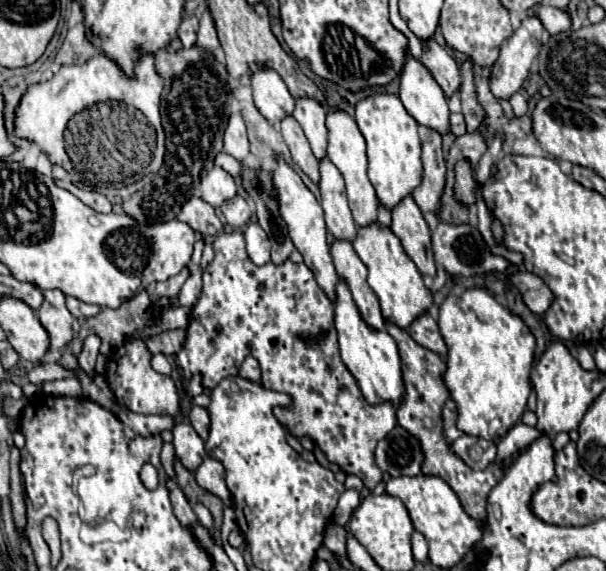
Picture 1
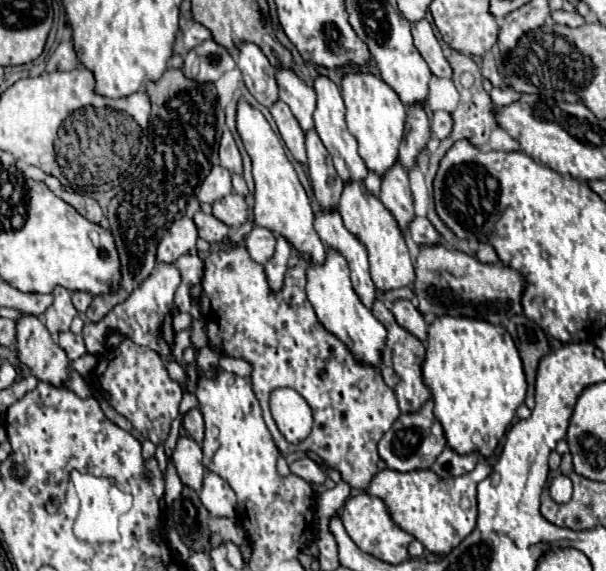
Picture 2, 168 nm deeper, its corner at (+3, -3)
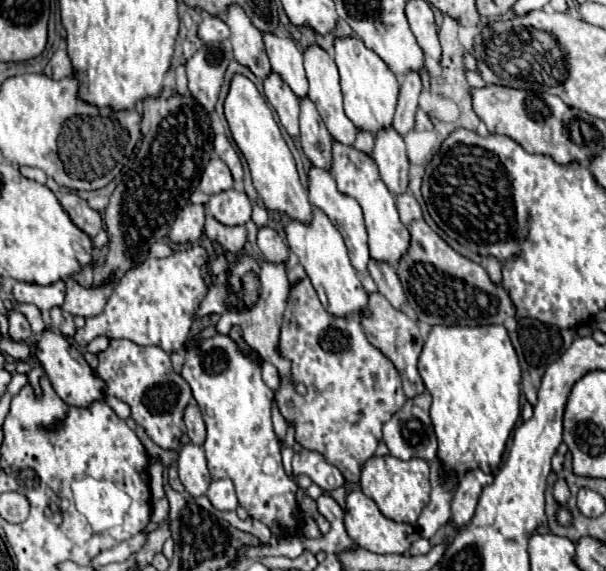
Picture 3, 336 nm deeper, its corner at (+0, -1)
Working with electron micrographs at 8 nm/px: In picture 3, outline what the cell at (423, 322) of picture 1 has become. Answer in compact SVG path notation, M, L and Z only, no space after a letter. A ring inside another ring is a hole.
M369 260L367 270L371 274L371 278L375 280L379 292L395 306L399 308L401 304L405 304L405 292L401 288L401 282L397 280L395 268L389 262L377 262L377 260Z

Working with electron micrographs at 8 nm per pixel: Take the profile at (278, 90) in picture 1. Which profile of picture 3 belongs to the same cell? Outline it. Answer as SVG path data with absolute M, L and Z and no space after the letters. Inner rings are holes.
M229 4L225 18L231 28L231 44L235 52L235 60L247 66L255 76L265 78L265 72L271 70L269 58L265 56L265 46L261 44L261 32L253 26L251 18L239 4Z

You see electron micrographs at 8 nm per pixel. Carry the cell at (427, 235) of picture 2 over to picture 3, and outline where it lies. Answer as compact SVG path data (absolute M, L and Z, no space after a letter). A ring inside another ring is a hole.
M405 192L405 194L397 194L395 196L395 204L397 204L397 210L399 210L399 216L401 216L401 222L405 226L409 226L415 218L421 218L421 208L417 204L417 200Z

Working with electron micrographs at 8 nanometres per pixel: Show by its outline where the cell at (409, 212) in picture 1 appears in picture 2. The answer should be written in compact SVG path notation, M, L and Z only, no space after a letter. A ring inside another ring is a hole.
M402 164L394 166L394 170L388 170L386 178L382 178L380 200L388 208L388 212L396 218L398 228L406 234L416 214L414 214L414 202L408 186L408 174L402 170Z

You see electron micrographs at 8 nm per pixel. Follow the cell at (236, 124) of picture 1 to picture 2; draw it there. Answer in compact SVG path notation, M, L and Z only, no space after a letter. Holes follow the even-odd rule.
M224 130L222 140L220 140L220 162L230 172L242 174L242 156L238 152L238 146L236 146L234 136L232 136L230 130Z

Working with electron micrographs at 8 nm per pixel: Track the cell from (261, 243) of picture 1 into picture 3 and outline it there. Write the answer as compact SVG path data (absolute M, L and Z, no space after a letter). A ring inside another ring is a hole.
M263 226L259 228L259 234L257 234L257 244L265 256L267 262L287 262L289 258L289 246L283 242L283 238L269 226Z

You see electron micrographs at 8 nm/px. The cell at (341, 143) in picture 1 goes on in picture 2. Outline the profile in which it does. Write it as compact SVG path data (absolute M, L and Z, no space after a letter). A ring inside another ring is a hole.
M318 78L314 82L316 94L318 94L318 104L316 104L316 112L314 112L314 122L316 122L316 132L320 136L320 140L324 142L326 150L332 156L334 168L340 174L340 178L344 182L362 182L368 176L368 168L364 164L364 160L358 156L358 142L356 138L350 134L348 126L346 126L346 106L342 106L342 96L338 86L330 80L330 78Z

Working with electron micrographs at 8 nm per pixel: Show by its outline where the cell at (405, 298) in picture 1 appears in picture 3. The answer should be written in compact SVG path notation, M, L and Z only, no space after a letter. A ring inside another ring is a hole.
M333 140L333 150L331 152L333 152L331 174L337 182L337 188L341 192L353 196L363 210L365 228L367 228L367 234L369 234L371 258L373 260L385 260L385 262L395 266L397 260L401 258L401 252L405 252L405 248L409 248L409 230L401 224L401 220L397 216L395 196L389 192L389 188L381 180L375 160L369 154L357 150L355 146L347 146L347 144L341 144L337 140Z

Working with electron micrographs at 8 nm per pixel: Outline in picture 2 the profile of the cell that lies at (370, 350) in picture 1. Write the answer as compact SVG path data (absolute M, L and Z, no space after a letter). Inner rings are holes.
M328 250L326 262L322 266L316 266L310 262L306 276L308 276L306 294L322 326L330 334L334 334L340 342L346 344L354 360L380 370L382 352L386 348L386 328L372 316L370 310L362 306L362 302L358 302L358 296L354 294L354 288L350 282L350 270L346 260L336 250Z

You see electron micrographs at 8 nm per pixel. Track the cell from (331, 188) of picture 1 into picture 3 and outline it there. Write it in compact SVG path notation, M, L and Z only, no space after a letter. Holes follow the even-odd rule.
M309 96L299 100L301 114L299 114L299 126L301 126L301 146L307 158L317 168L329 168L331 160L331 134L327 132L315 104L309 100Z

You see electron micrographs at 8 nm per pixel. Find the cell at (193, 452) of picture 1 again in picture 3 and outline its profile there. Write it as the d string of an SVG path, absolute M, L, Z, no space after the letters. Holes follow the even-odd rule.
M185 444L179 450L177 470L179 470L179 480L191 498L199 498L207 492L211 484L211 476L209 476L207 460L201 446Z

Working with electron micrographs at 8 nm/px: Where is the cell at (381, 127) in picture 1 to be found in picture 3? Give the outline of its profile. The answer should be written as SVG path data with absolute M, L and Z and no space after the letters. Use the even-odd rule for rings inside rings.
M339 36L335 38L335 62L341 76L341 90L345 98L345 114L355 124L357 130L377 132L377 128L387 128L393 122L393 112L397 106L399 80L389 70L389 66L359 38Z

